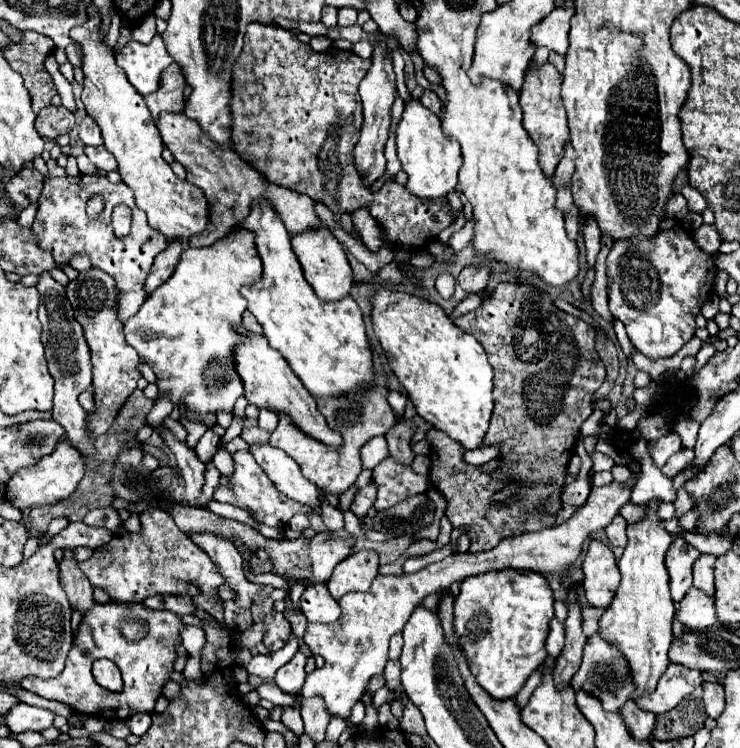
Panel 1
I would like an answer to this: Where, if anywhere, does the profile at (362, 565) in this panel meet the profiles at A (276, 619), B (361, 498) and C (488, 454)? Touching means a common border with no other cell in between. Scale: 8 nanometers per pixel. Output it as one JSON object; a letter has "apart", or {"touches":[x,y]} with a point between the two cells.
{"A":"apart","B":"apart","C":"apart"}

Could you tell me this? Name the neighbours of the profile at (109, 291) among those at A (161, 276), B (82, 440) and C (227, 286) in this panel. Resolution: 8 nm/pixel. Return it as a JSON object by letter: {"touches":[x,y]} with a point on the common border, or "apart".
{"A":"apart","B":{"touches":[83,334]},"C":{"touches":[130,344]}}

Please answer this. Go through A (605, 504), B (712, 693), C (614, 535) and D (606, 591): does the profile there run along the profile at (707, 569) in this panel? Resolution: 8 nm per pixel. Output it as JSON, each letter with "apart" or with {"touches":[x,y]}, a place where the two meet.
{"A":"apart","B":"apart","C":"apart","D":"apart"}

